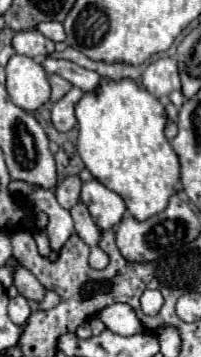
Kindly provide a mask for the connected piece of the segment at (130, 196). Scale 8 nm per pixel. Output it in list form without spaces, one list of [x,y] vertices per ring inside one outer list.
[[[135,80],[101,82],[97,92],[83,94],[75,116],[79,122],[77,152],[93,178],[117,192],[135,220],[163,212],[179,182],[179,158],[163,134],[163,104]]]

